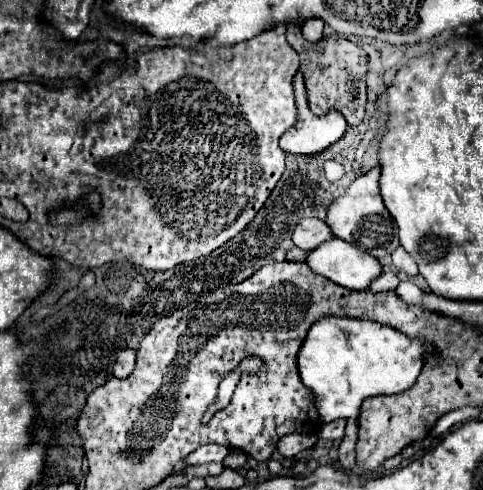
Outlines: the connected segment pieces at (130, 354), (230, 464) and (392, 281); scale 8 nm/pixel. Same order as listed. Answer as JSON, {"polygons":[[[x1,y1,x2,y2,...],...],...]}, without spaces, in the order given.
{"polygons":[[[122,348,122,352,118,352,116,362,114,362,114,376,116,378,130,376,130,372,134,370,134,364,136,364,136,350,134,348]],[[238,450,238,452,230,452,230,454,226,456,226,462,222,462,222,464,224,464,226,468,234,468,234,470,236,470,236,468,240,468,244,462,246,462,246,454]],[[384,272,382,276,378,276,374,282,372,282,372,286,370,286,370,290,372,292,388,292,388,290,396,290,396,286,400,284,400,280,398,280,398,276,396,274,392,274,392,272]]]}

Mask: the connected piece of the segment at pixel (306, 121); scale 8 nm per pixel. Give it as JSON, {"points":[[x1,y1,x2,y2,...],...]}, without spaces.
{"points":[[294,76,294,96,298,108,296,124,284,132,280,138,280,148,288,154,314,156,336,144,346,132,346,120,338,112,328,112,326,116,314,116,308,108,304,78]]}

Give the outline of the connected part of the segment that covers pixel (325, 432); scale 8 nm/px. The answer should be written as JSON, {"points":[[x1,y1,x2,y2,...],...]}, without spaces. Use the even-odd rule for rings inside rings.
{"points":[[346,420,328,422,320,430,320,438,324,438,324,440,342,440,344,438,344,428,346,428]]}

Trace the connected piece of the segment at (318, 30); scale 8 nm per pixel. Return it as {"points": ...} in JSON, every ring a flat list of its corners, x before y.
{"points":[[316,18,302,24,302,34,304,34,312,44,322,38,322,30,324,30,324,22,322,22,322,20,316,20]]}

